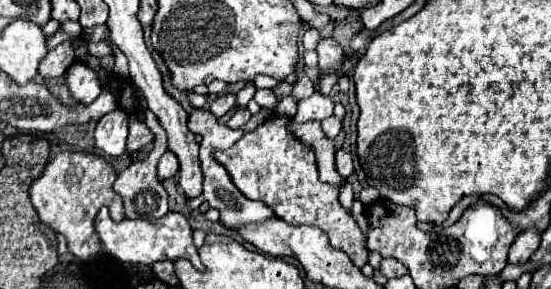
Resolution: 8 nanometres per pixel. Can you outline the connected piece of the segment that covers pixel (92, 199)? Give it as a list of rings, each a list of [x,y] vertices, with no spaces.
[[[61,152],[45,166],[43,176],[31,184],[29,194],[41,224],[49,226],[57,234],[63,234],[69,252],[75,254],[81,262],[93,262],[101,252],[101,242],[93,226],[97,212],[107,206],[115,222],[123,220],[121,196],[111,188],[115,176],[117,174],[113,172],[113,168],[95,154]]]

